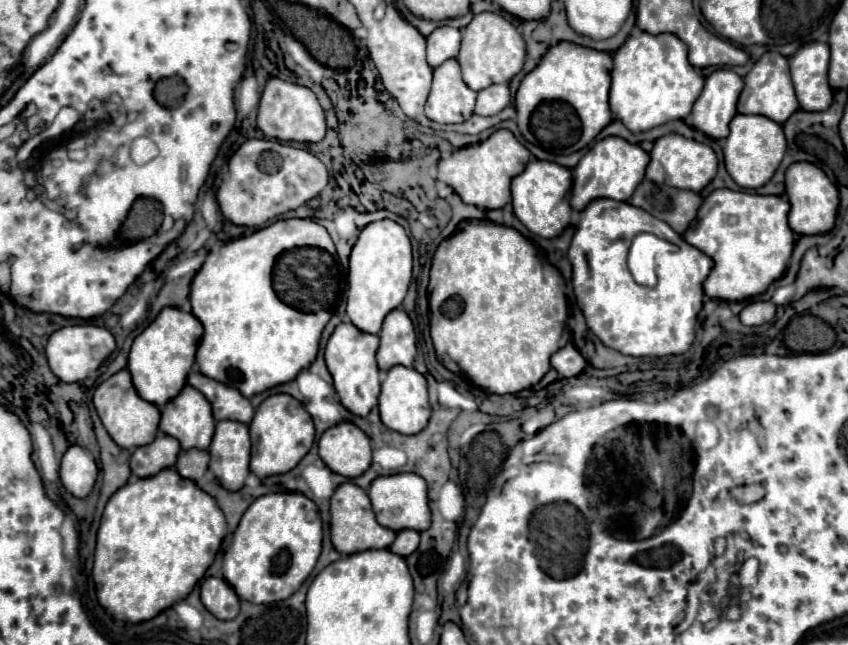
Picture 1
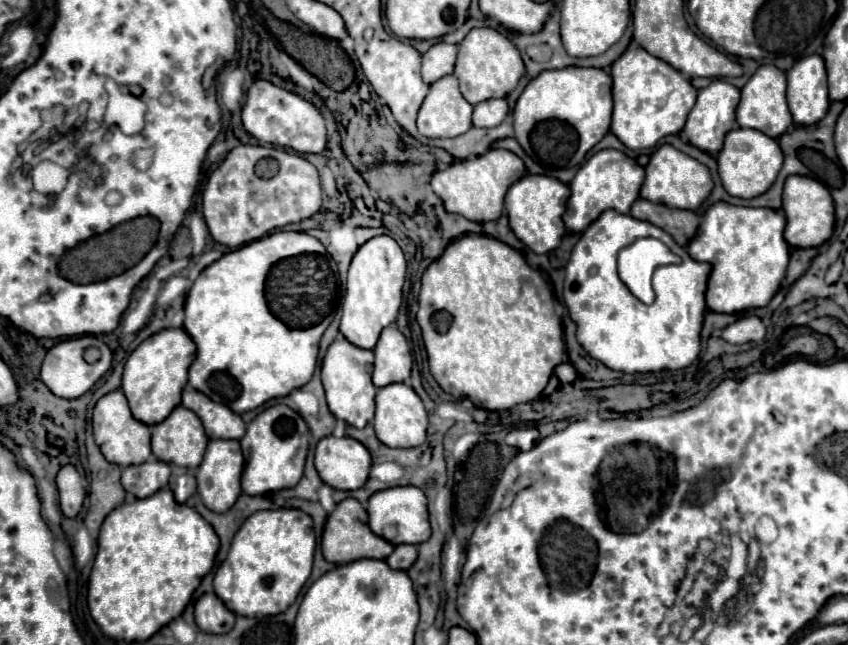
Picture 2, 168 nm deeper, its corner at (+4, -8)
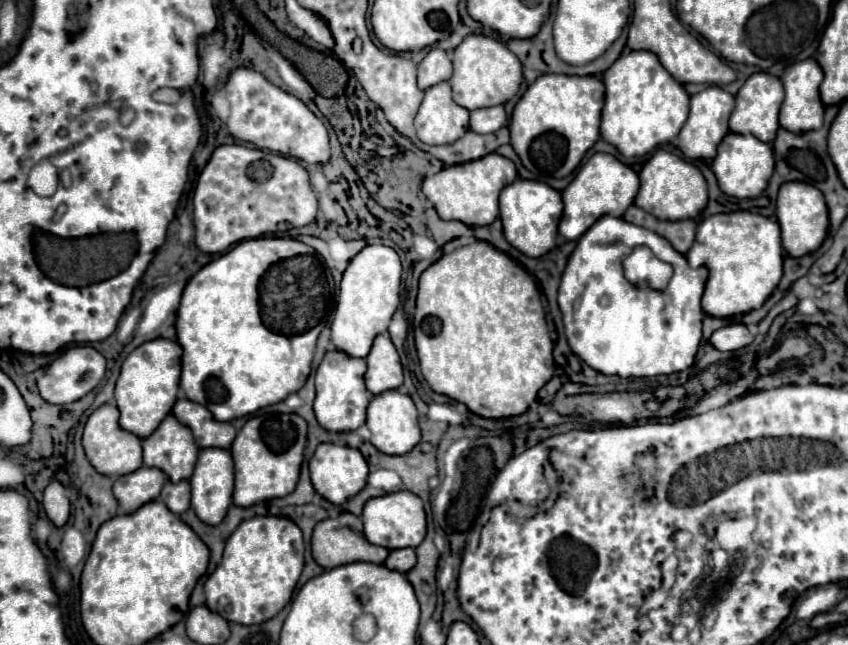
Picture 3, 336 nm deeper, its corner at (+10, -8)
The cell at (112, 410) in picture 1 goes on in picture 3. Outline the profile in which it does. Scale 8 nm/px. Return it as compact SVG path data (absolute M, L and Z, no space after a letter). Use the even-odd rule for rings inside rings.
M105 403L99 409L91 413L87 419L85 431L83 431L83 449L91 465L109 477L119 477L137 471L143 461L141 461L141 439L133 435L131 431L125 431L119 427L119 409L115 403Z

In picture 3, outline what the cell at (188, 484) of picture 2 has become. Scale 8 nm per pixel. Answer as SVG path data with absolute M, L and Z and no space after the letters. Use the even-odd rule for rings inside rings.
M183 479L179 483L173 483L173 481L167 481L159 499L175 513L175 515L181 515L183 511L189 509L189 481Z

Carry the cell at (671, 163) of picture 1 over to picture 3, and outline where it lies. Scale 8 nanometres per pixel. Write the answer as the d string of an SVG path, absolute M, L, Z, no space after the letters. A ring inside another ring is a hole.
M657 149L651 155L651 159L643 165L639 179L641 179L641 189L635 197L635 205L655 215L657 219L669 219L669 221L695 219L707 205L707 181L701 175L701 171L693 163L669 151Z

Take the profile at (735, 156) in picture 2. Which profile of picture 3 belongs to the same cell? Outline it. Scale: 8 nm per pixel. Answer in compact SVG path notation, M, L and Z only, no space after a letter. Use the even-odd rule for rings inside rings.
M737 133L725 135L719 147L719 153L711 165L721 191L737 199L751 199L761 195L773 175L773 167L775 167L773 149L769 143L761 143L753 135L737 135Z

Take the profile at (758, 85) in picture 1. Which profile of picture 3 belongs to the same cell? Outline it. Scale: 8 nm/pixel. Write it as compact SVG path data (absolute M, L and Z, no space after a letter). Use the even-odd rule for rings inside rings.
M753 73L745 83L743 87L739 89L737 93L737 103L735 103L735 109L733 109L733 115L729 119L729 129L733 133L749 133L749 135L755 135L757 139L765 141L765 143L771 143L777 135L777 129L779 129L779 123L777 123L777 111L781 107L781 81L779 77L773 77L769 73Z

